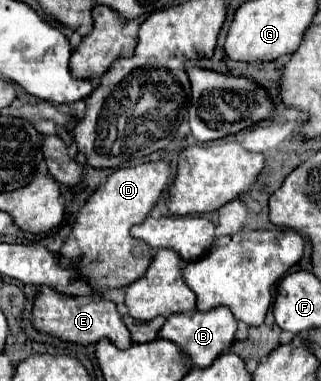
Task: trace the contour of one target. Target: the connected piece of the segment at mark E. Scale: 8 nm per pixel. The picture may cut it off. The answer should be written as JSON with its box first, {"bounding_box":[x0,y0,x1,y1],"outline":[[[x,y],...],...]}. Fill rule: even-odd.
{"bounding_box":[33,287,133,349],"outline":[[[41,287],[37,293],[35,307],[33,307],[33,325],[45,333],[51,333],[65,341],[73,341],[73,343],[81,343],[81,345],[95,343],[103,337],[115,341],[115,345],[119,349],[127,349],[133,345],[131,333],[129,333],[127,325],[123,323],[123,315],[117,311],[117,305],[113,301],[107,301],[107,299],[81,301],[77,297],[63,295],[51,287]]]}

